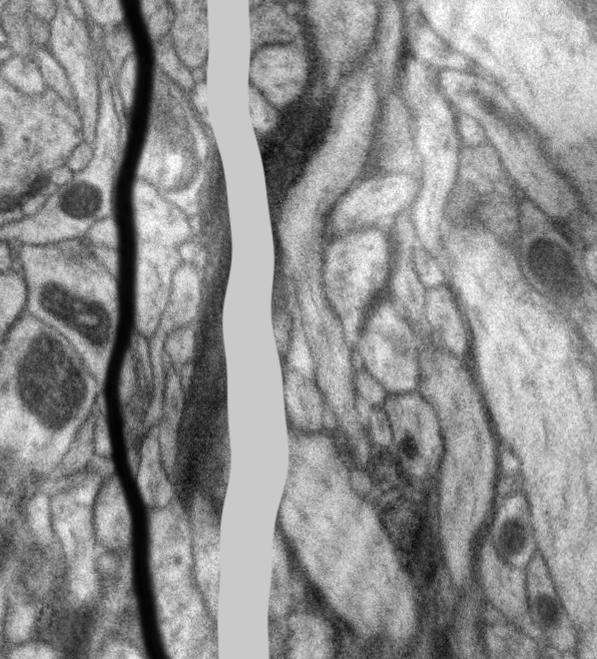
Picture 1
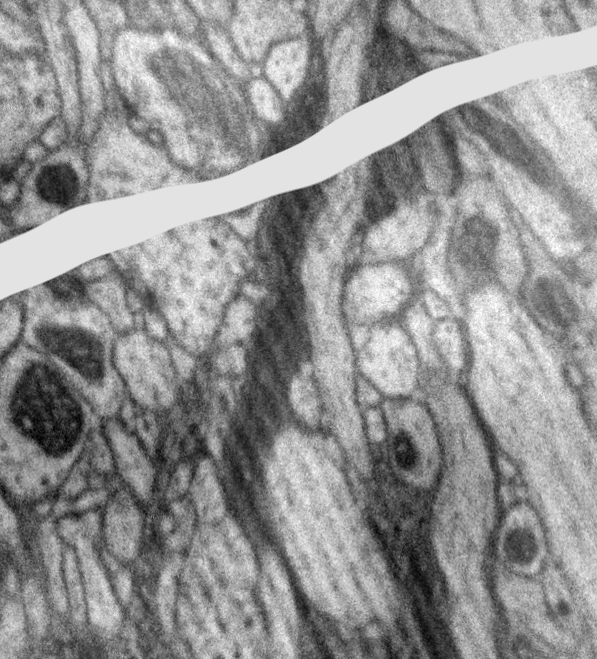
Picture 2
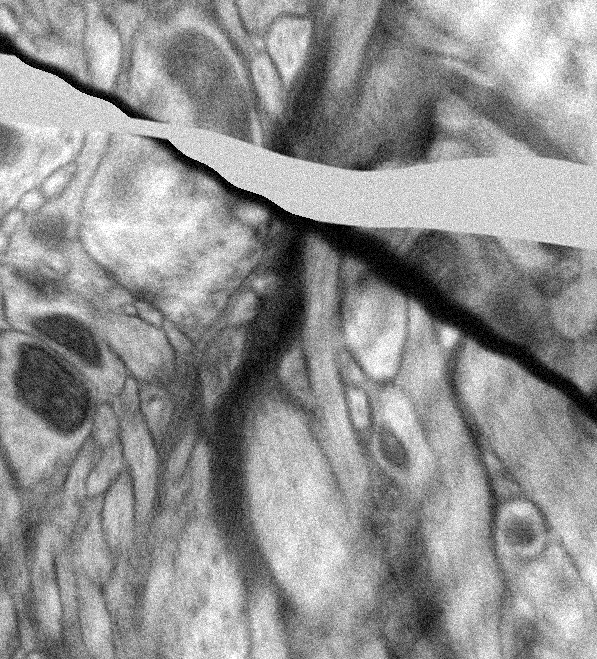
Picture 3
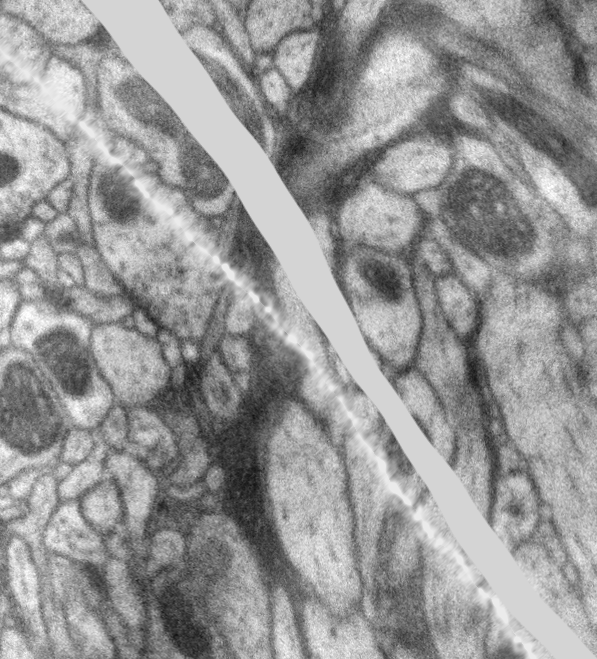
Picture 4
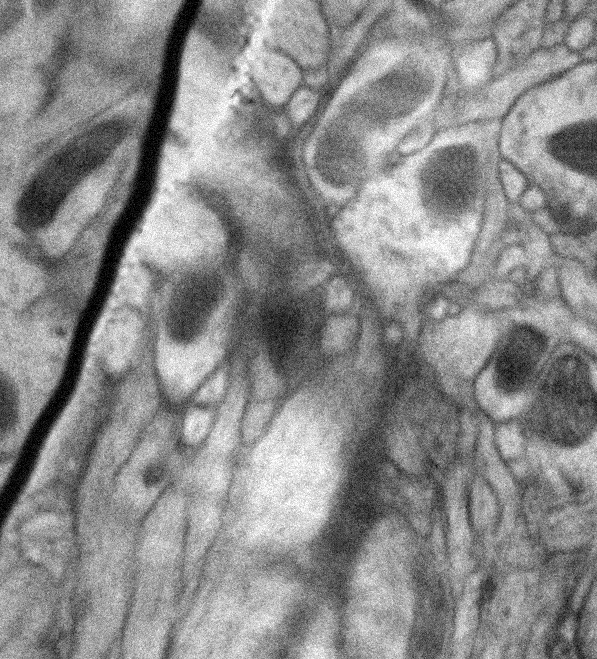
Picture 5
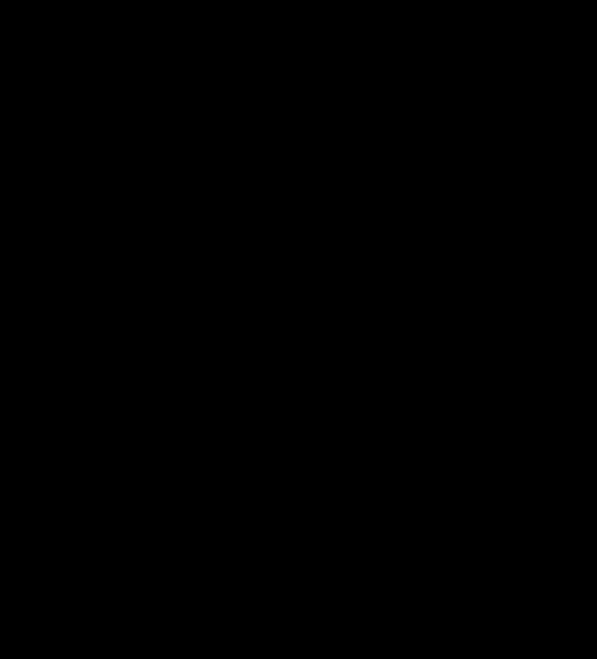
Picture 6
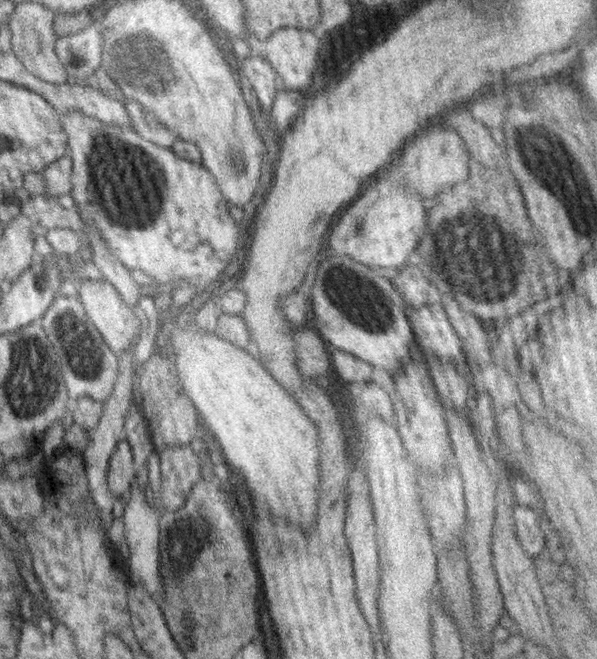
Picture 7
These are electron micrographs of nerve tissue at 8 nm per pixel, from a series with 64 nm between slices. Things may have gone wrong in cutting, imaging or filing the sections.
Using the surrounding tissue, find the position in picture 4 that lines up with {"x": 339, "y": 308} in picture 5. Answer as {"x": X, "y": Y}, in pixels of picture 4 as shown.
{"x": 237, "y": 328}

